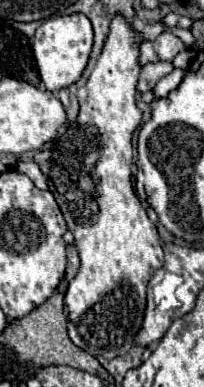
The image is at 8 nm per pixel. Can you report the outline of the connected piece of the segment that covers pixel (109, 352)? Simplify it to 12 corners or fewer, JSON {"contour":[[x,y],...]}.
{"contour":[[138,32],[34,160],[80,254],[70,340],[128,354],[164,252],[132,188]]}

